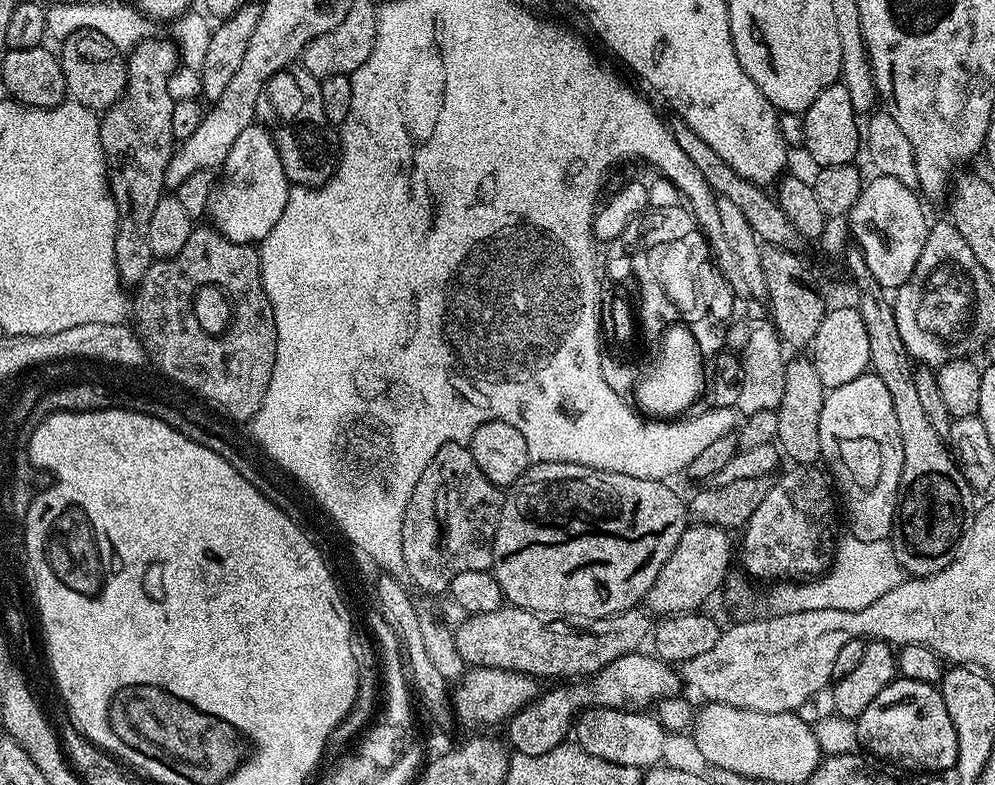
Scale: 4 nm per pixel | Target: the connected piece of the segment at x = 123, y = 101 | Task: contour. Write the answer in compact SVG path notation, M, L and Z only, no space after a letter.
M146 38L127 53L128 81L120 99L100 116L100 141L110 165L110 187L120 211L114 254L120 282L135 286L146 278L154 259L150 250L150 218L154 206L166 194L166 166L174 141L170 125L177 100L170 94L170 78L181 63L177 45L171 39Z

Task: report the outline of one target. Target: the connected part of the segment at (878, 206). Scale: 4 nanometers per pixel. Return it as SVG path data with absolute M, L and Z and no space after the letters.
M878 174L861 187L858 202L849 212L853 241L863 252L874 278L885 290L895 290L903 285L922 254L930 222L926 220L919 199L921 197L902 182Z

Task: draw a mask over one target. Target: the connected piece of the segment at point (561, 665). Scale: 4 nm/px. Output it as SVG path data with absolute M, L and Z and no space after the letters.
M503 606L493 613L469 615L454 635L458 654L462 654L465 665L474 668L510 670L537 678L587 678L610 666L614 658L637 651L654 631L653 617L640 606L595 621L593 632L579 632L568 624L564 618L545 618L525 608Z

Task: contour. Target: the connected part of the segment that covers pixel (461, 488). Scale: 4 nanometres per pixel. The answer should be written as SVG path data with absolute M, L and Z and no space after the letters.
M467 443L447 444L430 458L430 466L422 470L410 502L406 502L406 514L402 518L402 558L406 558L408 580L416 583L424 592L449 591L451 580L466 571L489 571L496 537L496 523L504 505L505 493L474 462L474 454Z

